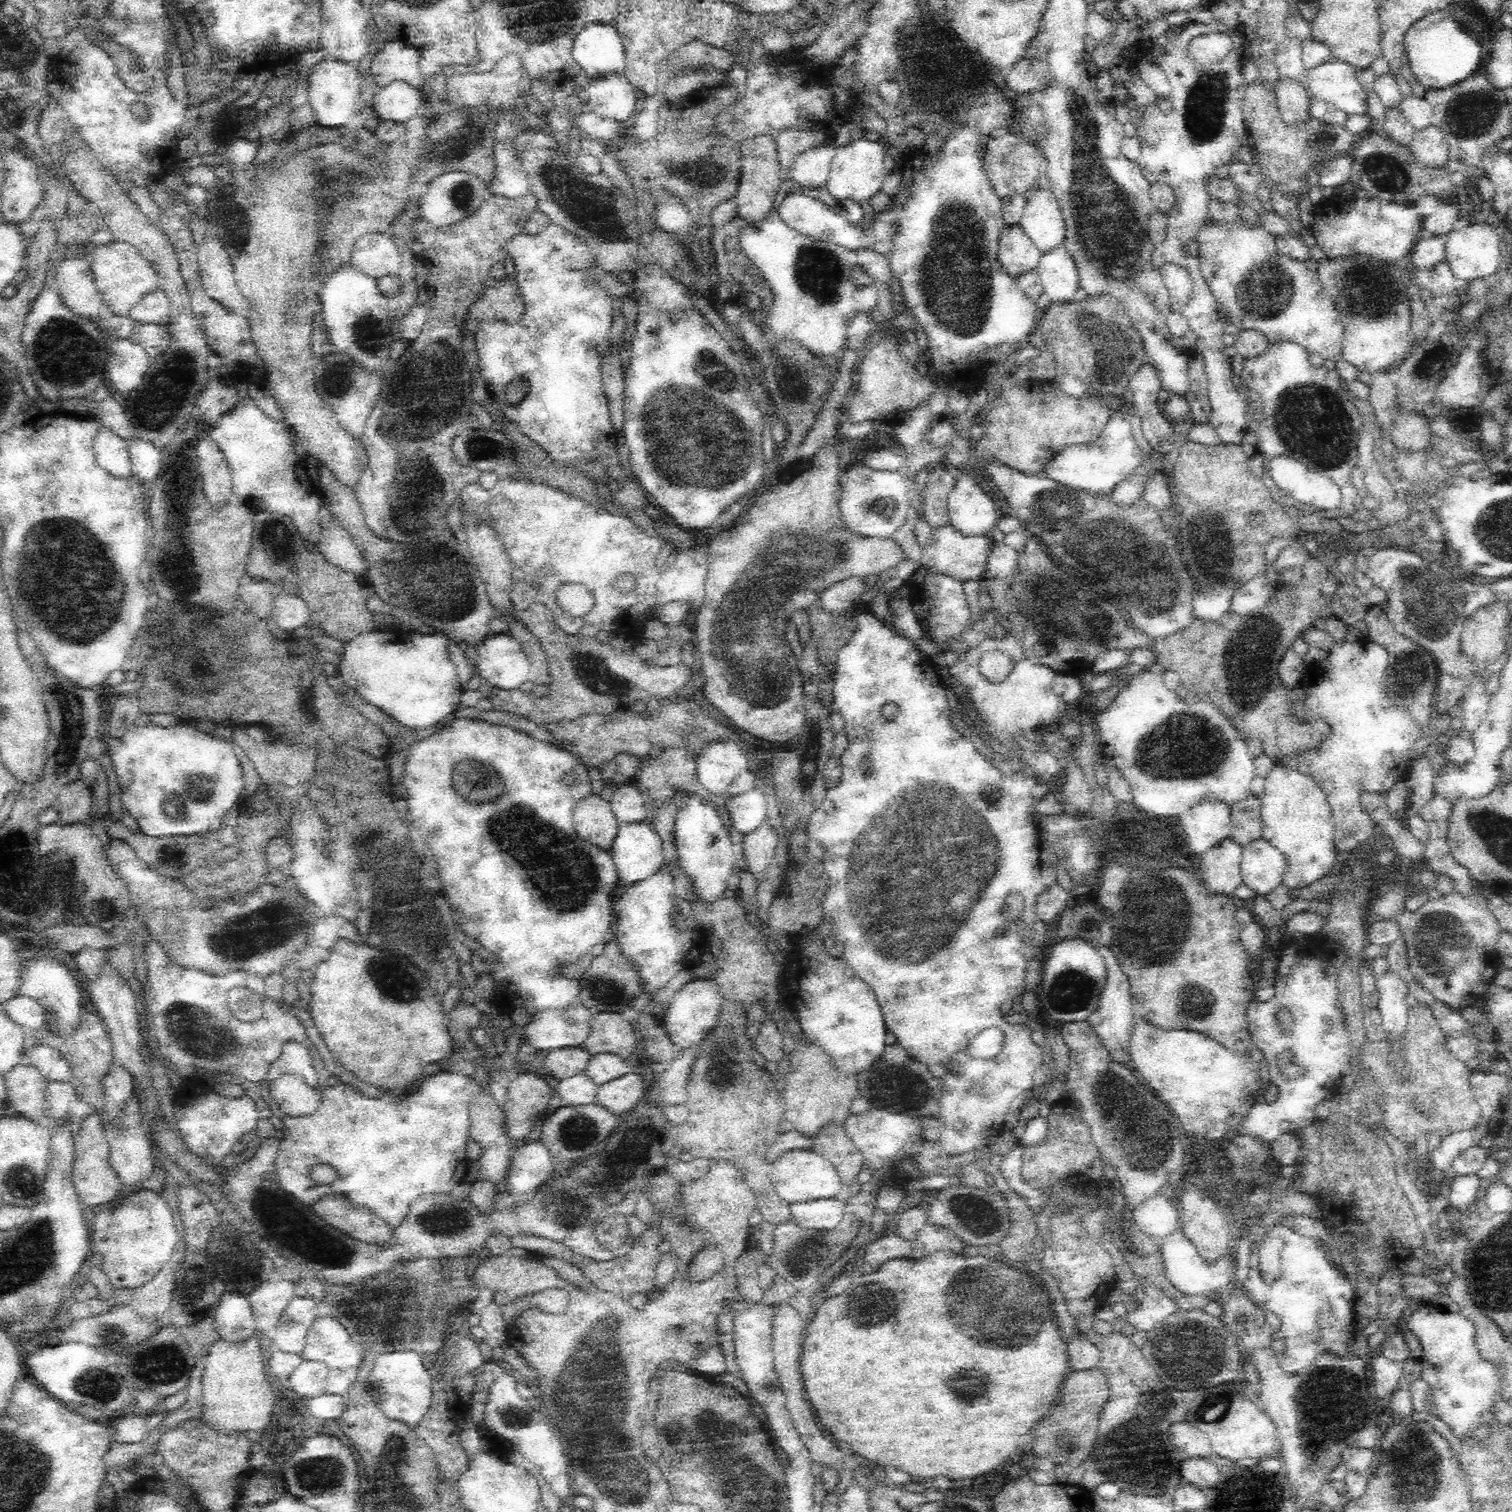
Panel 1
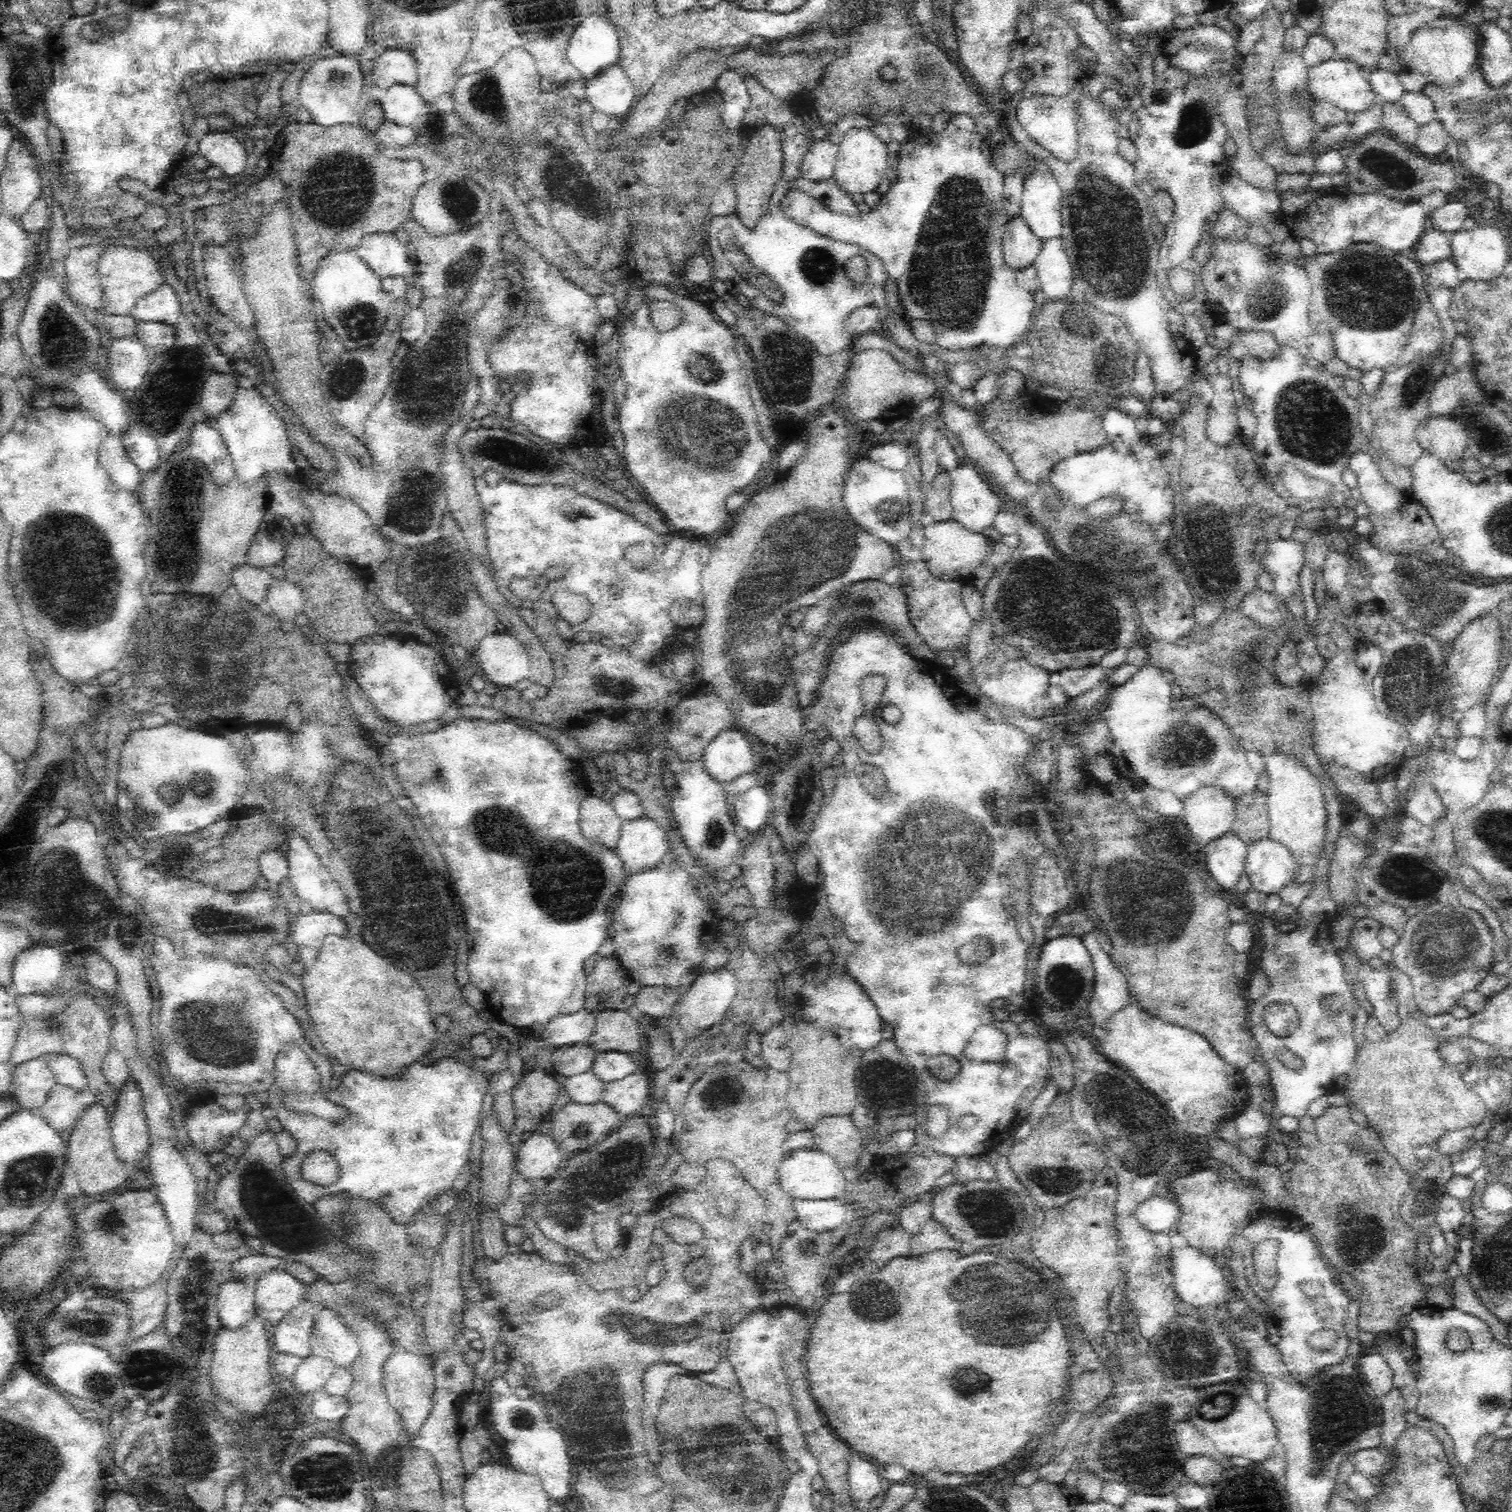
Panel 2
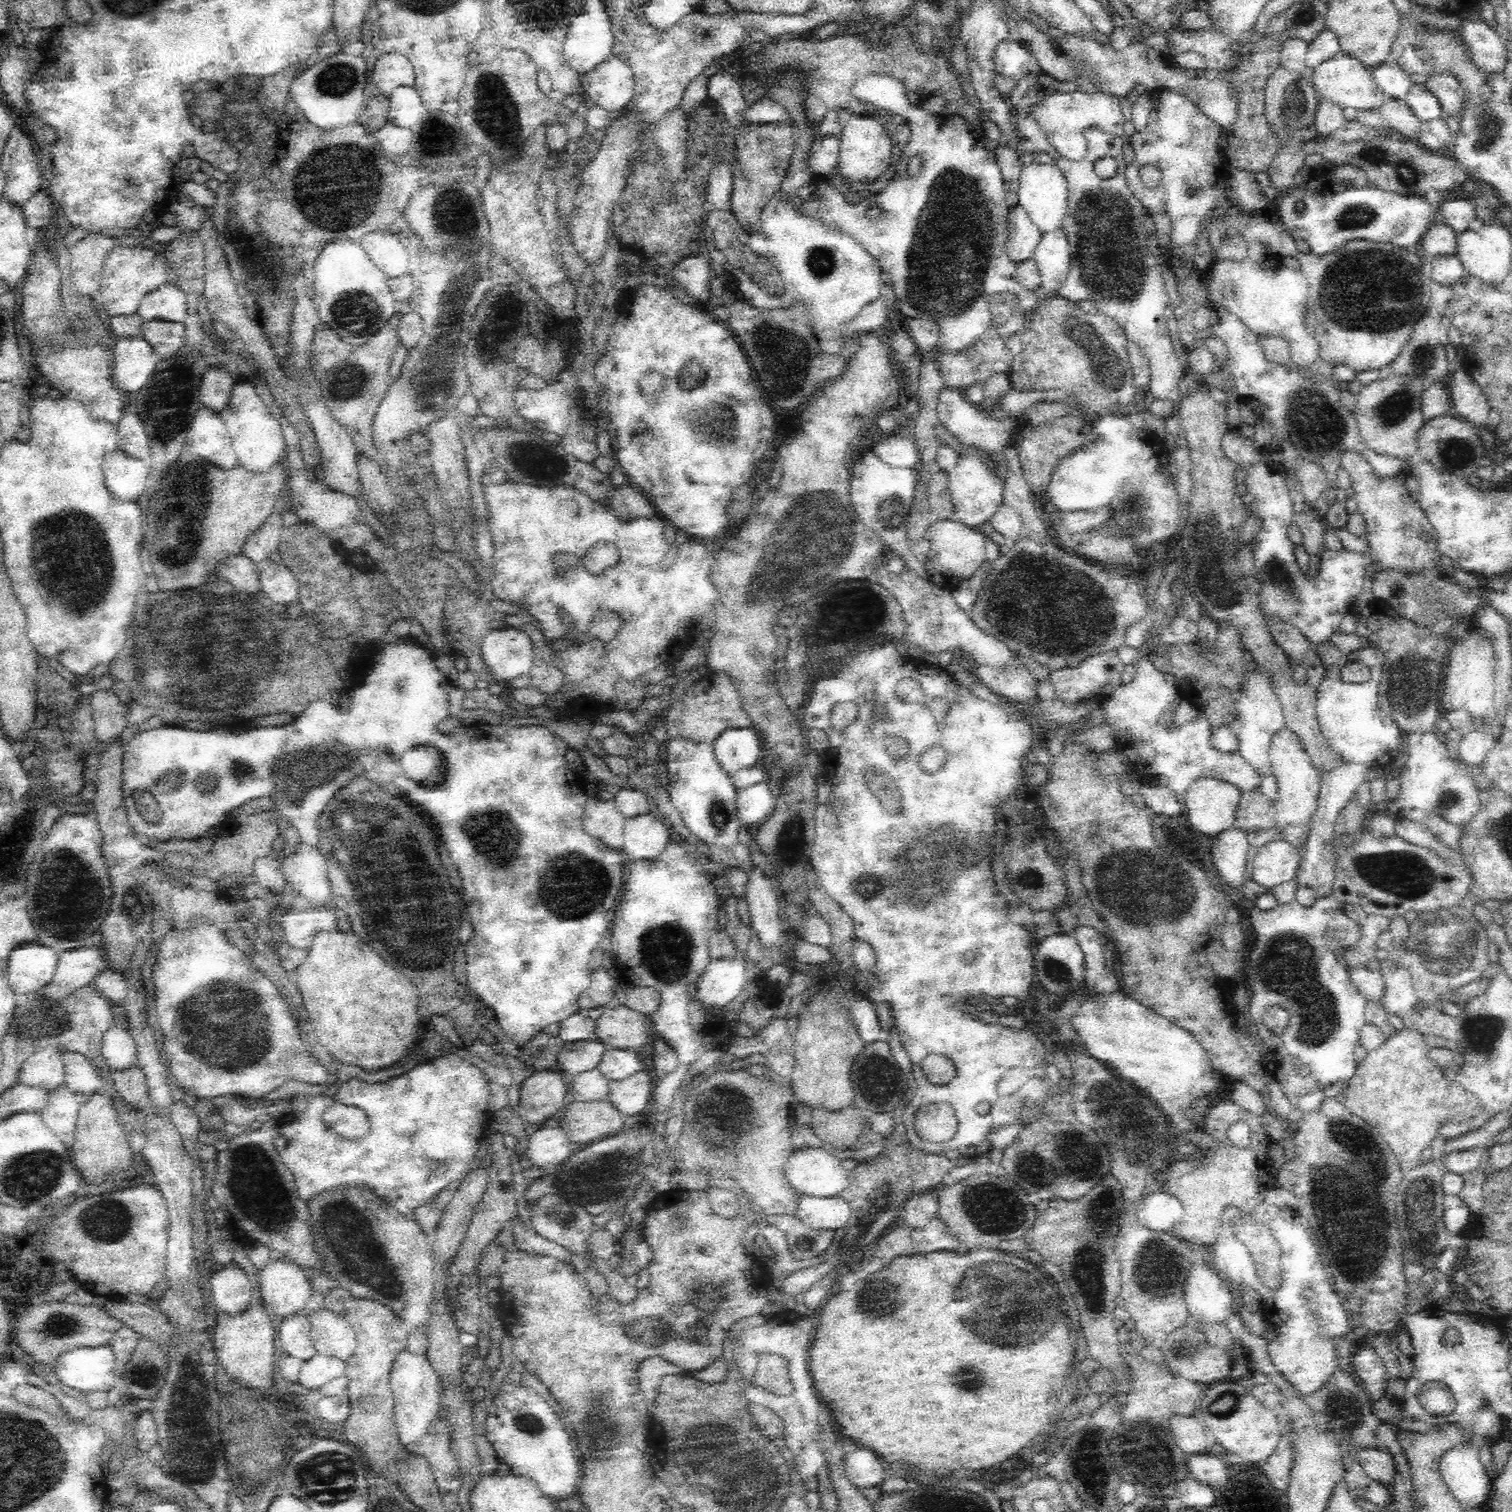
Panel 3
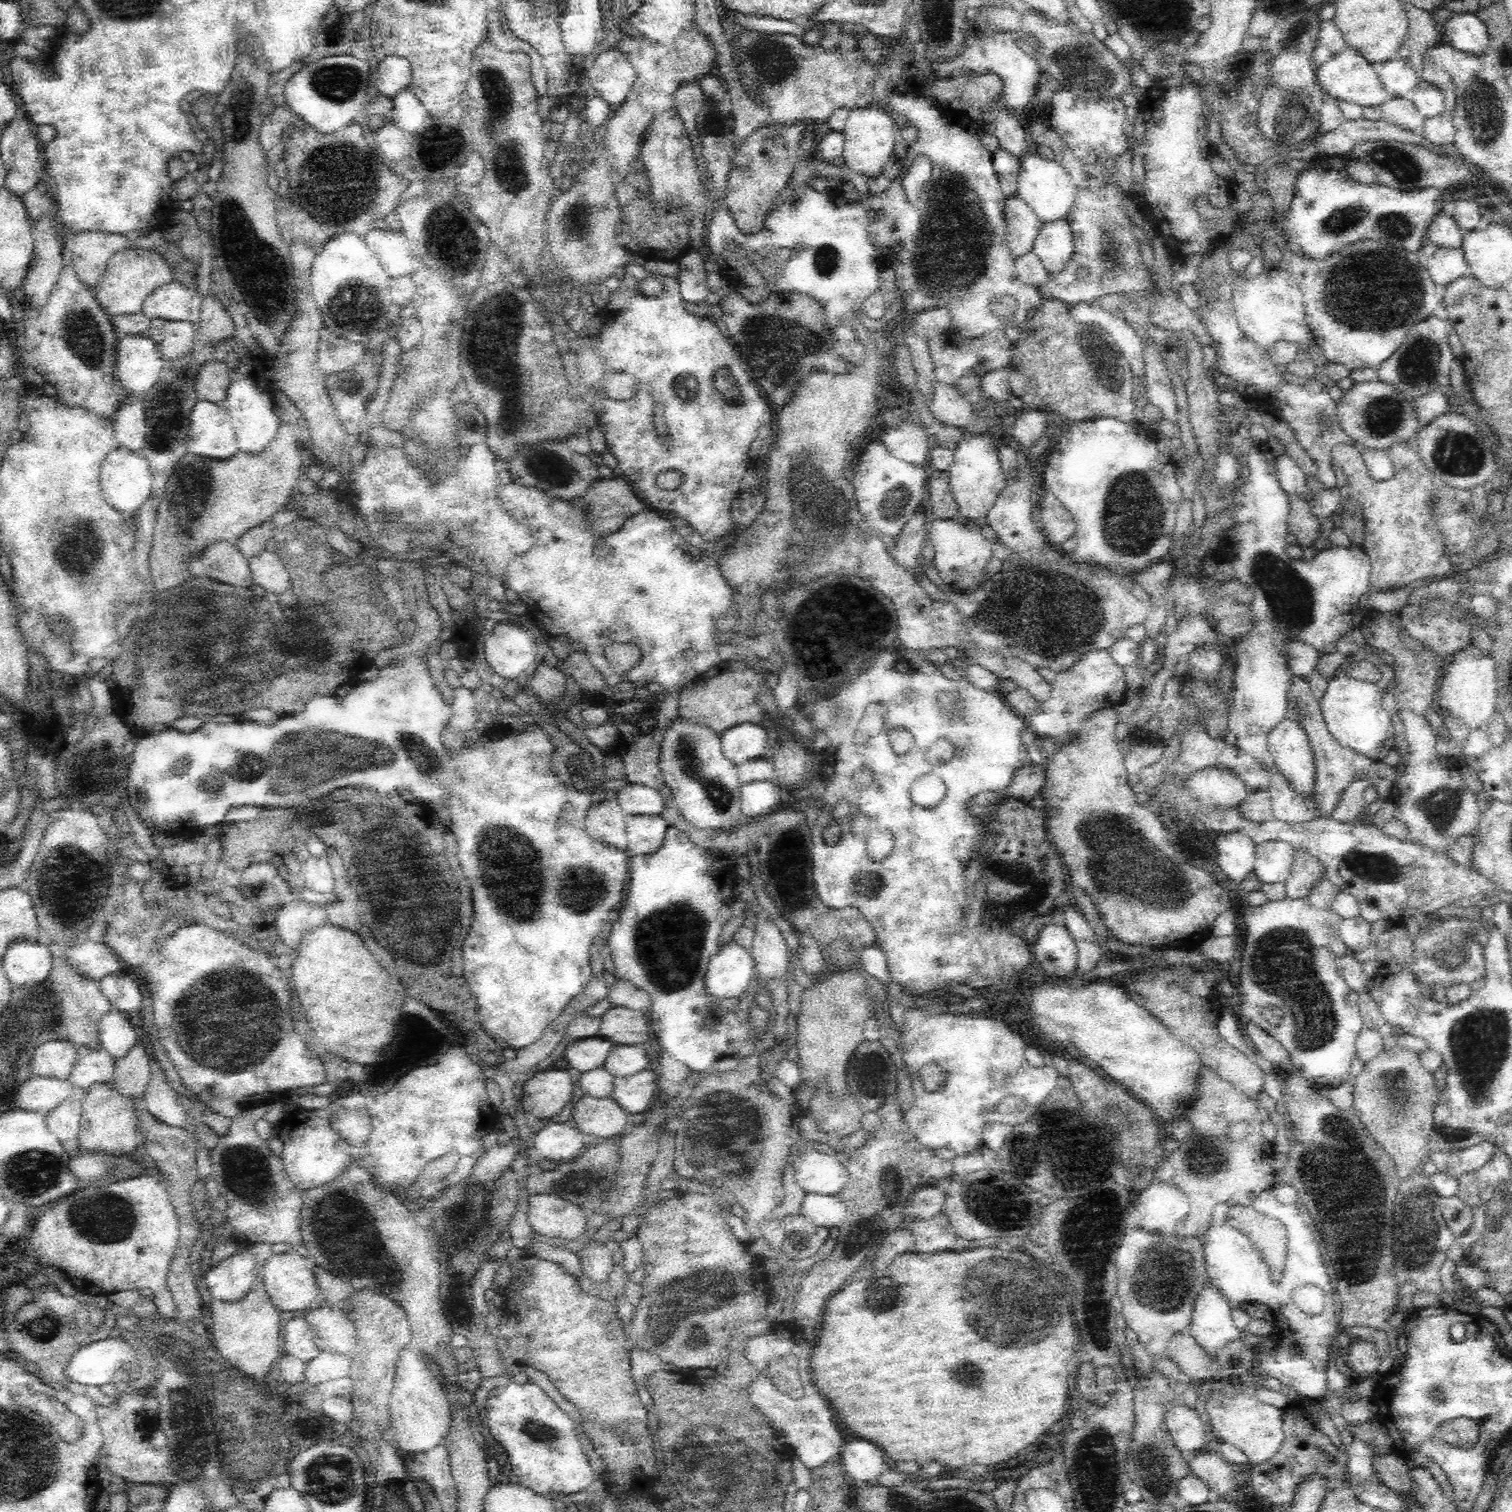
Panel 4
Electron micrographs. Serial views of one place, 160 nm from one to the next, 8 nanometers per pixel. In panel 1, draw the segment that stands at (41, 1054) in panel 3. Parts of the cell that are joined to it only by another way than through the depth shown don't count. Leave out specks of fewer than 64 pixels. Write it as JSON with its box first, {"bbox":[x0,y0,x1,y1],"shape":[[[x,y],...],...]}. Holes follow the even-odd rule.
{"bbox":[3,1062,49,1124],"shape":[[[21,1062],[3,1074],[6,1085],[6,1110],[37,1124],[49,1123],[44,1112],[44,1090],[48,1081],[36,1067]]]}

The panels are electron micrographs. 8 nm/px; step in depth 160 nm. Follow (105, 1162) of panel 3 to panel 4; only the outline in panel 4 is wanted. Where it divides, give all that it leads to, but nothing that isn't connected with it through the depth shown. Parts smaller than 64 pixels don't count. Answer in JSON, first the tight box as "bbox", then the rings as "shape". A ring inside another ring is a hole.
{"bbox":[78,1083,140,1156],"shape":[[[100,1083],[92,1085],[85,1093],[80,1094],[82,1115],[79,1122],[78,1148],[86,1154],[112,1154],[124,1156],[132,1154],[140,1145],[139,1129],[135,1107],[140,1104],[132,1098],[128,1098],[112,1083]]]}

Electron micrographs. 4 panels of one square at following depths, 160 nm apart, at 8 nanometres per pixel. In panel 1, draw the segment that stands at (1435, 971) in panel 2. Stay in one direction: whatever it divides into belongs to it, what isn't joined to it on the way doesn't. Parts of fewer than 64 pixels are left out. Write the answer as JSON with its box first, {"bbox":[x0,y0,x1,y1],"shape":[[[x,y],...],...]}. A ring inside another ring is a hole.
{"bbox":[1394,890,1503,1013],"shape":[[[1452,890],[1443,893],[1440,898],[1430,898],[1415,912],[1405,908],[1398,916],[1394,916],[1394,920],[1398,922],[1399,929],[1405,936],[1409,967],[1415,980],[1422,983],[1447,1009],[1460,1013],[1462,1008],[1474,1007],[1474,1003],[1483,997],[1493,983],[1502,963],[1496,953],[1496,944],[1503,930],[1480,892],[1464,898],[1462,894]]]}

